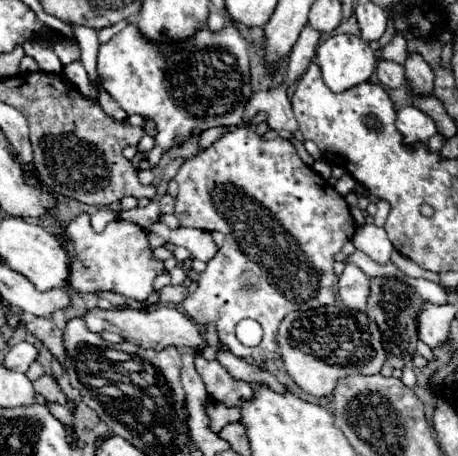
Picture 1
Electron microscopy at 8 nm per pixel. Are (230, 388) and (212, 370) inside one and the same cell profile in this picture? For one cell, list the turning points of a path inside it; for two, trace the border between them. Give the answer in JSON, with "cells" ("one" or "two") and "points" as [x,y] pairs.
{"cells":"one","points":[[221,373]]}

